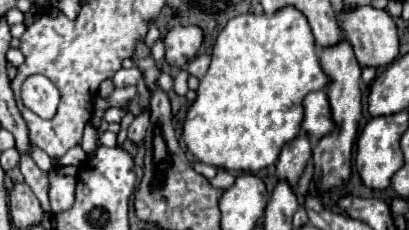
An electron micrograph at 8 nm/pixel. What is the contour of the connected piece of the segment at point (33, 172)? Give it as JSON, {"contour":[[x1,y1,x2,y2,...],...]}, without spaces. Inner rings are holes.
{"contour":[[21,154,19,168,21,168,21,174,23,174,25,182,29,184,29,188,35,192,37,200,41,202,41,208,45,212,49,212,51,208,49,208,49,198,47,198,47,190,49,190,47,174,33,162,33,158,29,154]]}

